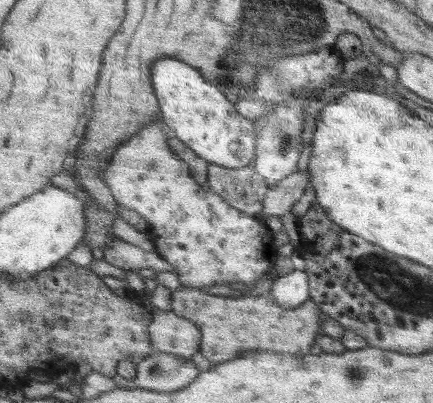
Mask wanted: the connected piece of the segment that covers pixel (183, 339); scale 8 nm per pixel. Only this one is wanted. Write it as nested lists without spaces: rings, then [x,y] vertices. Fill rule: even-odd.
[[[172,309],[155,312],[151,333],[155,349],[159,348],[185,359],[200,351],[201,330],[193,321]]]

